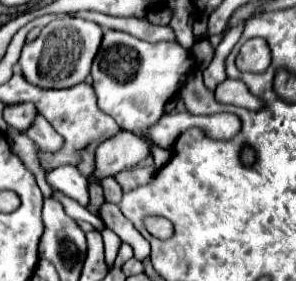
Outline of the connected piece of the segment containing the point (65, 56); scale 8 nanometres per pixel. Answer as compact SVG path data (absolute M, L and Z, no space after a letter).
M72 17L50 21L32 43L22 47L22 55L20 55L22 73L32 85L42 89L66 89L78 85L90 73L90 65L100 47L100 41L102 41L102 29L92 21L72 19Z

